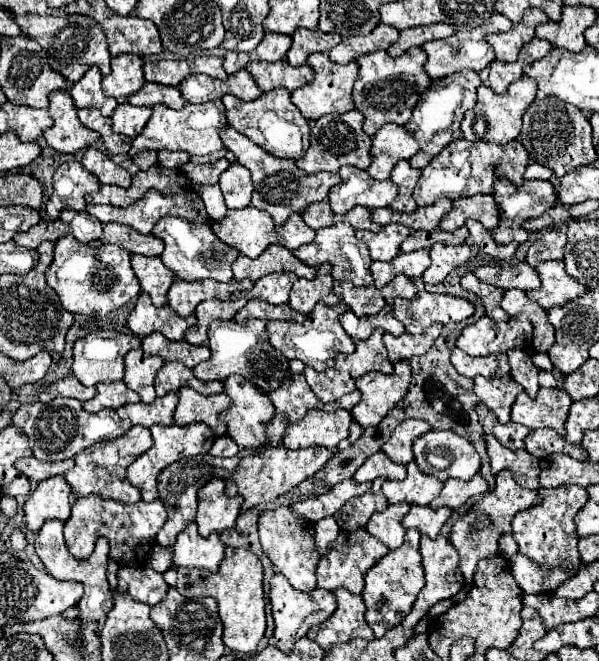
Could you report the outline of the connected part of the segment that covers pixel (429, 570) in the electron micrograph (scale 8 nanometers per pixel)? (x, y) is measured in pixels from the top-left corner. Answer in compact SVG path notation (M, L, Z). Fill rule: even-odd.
M421 535L421 557L423 557L423 569L425 569L425 587L421 589L421 593L417 595L415 603L413 603L413 609L411 613L403 619L403 631L407 633L407 637L413 633L415 625L427 615L427 611L443 601L443 599L451 599L453 595L457 595L463 587L465 587L465 581L463 581L463 575L459 573L459 557L457 557L457 551L455 547L449 543L449 539L445 535L437 535L435 539L427 537L427 535Z

